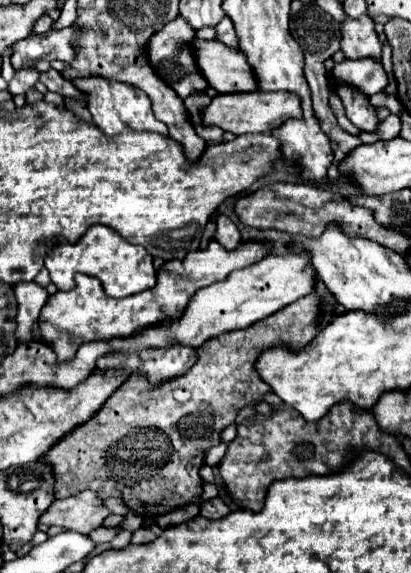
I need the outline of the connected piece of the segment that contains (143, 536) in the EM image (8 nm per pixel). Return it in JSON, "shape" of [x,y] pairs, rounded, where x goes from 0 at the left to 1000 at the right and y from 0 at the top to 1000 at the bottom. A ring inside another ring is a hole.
{"shape":[[[341,921],[321,932],[321,949],[360,949],[360,946],[375,946],[380,942],[380,932],[365,925],[365,921]]]}

